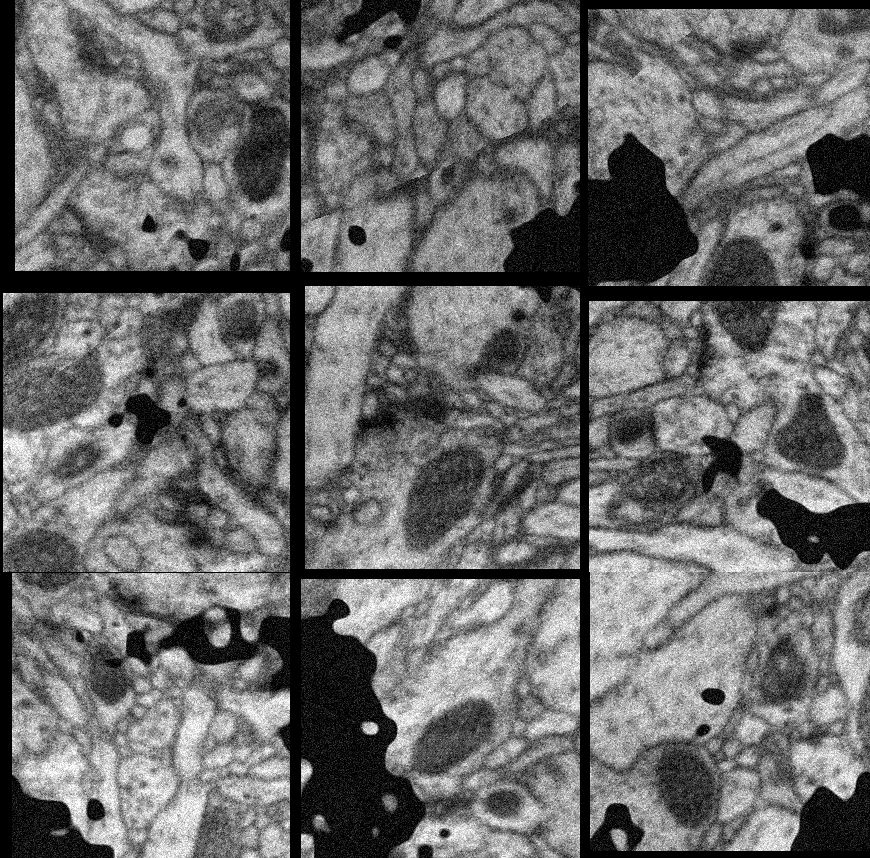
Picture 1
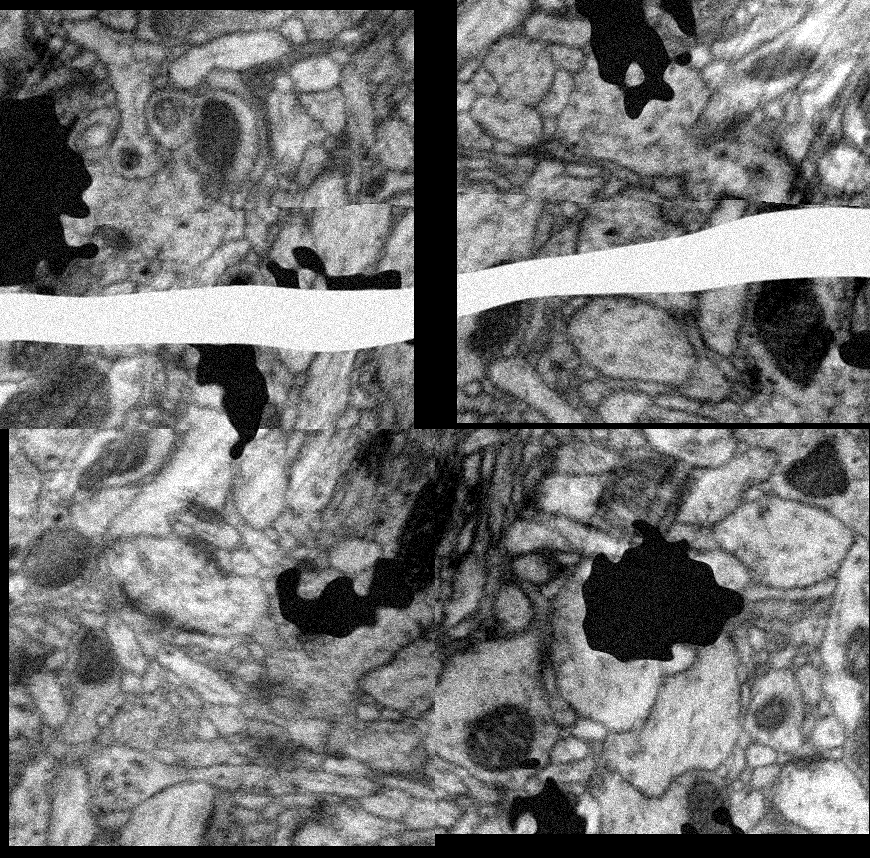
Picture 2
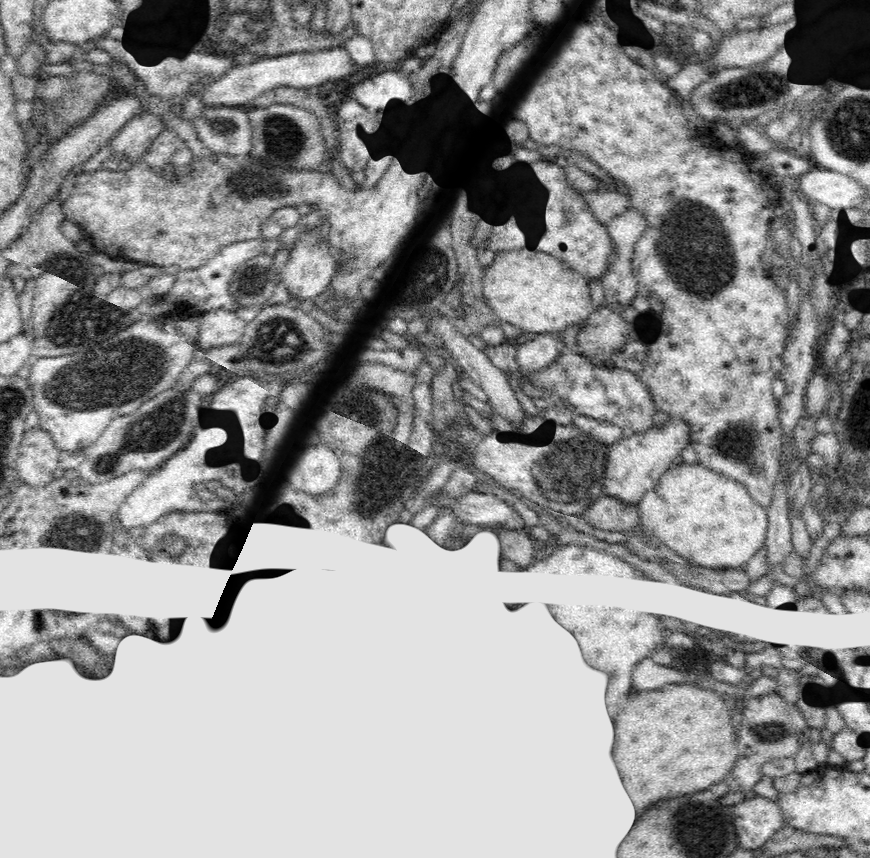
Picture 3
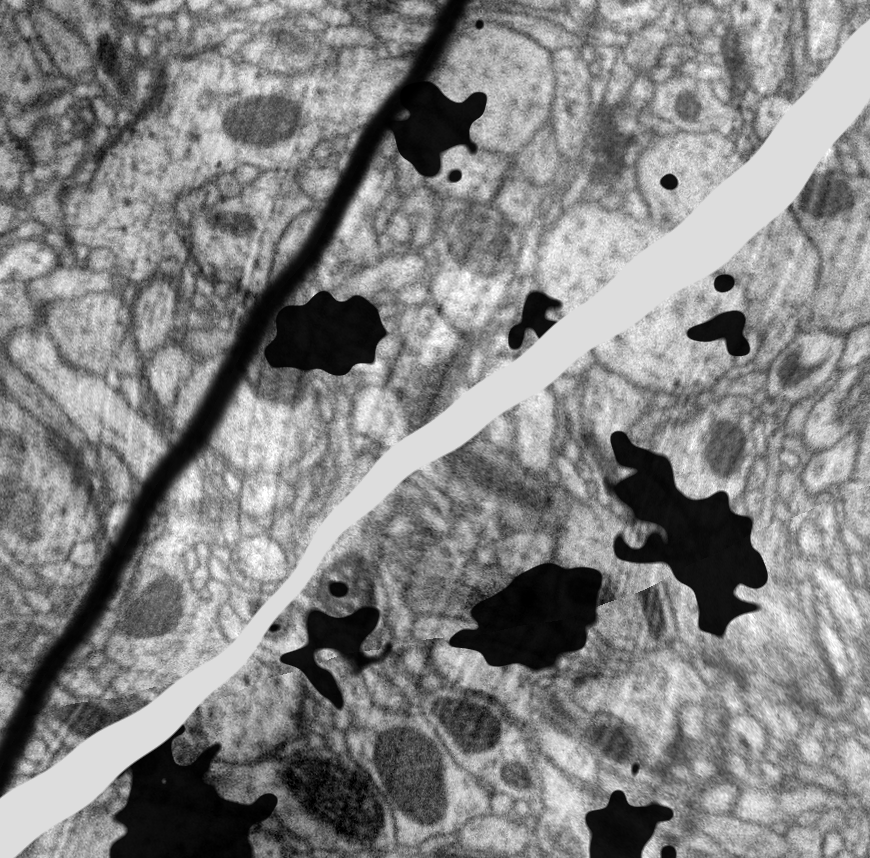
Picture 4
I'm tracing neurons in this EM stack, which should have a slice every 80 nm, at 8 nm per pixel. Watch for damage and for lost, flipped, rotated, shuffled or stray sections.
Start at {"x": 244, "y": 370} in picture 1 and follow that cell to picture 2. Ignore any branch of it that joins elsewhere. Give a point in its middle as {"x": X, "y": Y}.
{"x": 195, "y": 482}

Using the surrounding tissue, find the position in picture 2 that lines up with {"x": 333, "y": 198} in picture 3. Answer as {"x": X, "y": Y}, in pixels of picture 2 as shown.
{"x": 267, "y": 196}

